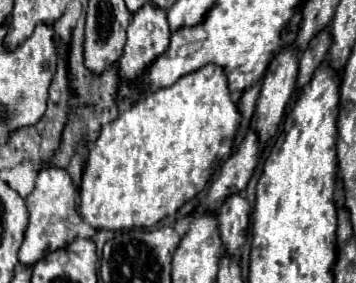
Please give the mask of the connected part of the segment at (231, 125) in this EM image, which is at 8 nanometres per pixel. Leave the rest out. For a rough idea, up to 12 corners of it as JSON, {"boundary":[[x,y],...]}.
{"boundary":[[218,64],[106,124],[94,228],[150,228],[204,190],[240,118]]}

